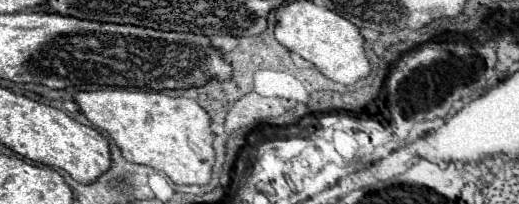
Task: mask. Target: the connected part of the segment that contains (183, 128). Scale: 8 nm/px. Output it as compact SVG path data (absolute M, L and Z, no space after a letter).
M97 89L79 91L75 103L97 127L107 131L131 163L153 167L165 173L175 185L207 185L215 163L211 117L193 99L169 97L157 91Z

